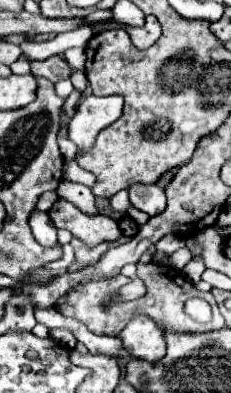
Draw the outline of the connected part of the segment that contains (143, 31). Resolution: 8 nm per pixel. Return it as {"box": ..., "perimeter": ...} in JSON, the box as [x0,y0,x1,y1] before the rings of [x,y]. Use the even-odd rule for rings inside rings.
{"box":[126,16,160,50],"perimeter":[[[146,16],[146,24],[142,28],[126,28],[126,30],[132,38],[132,44],[140,50],[150,48],[160,38],[160,24],[154,16]]]}

